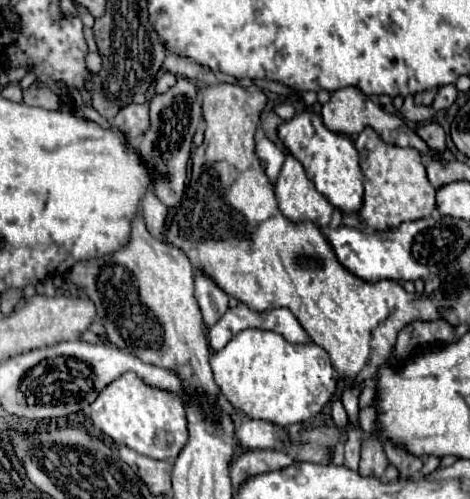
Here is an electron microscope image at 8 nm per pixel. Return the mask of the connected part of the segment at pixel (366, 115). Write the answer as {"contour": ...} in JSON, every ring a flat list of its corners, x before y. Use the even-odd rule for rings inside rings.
{"contour":[[341,88,337,92,331,94,331,100,327,104,323,104,321,108,321,116,323,116,323,122,329,130,333,132,339,132,339,134,347,134,347,136,355,136,359,134,365,126,371,126,375,128,375,132,389,144,397,144,397,146,411,146,415,150,419,150,423,156,425,154,431,154,435,158,435,152,427,148,427,144,405,124,403,118,395,116,395,114,387,114,381,106,373,104,365,94,361,94,361,90,357,88],[391,132,397,132,395,136]]}

